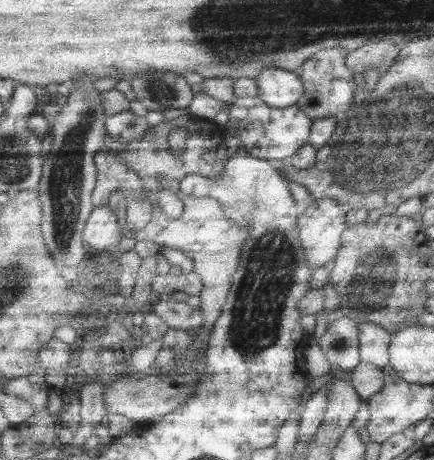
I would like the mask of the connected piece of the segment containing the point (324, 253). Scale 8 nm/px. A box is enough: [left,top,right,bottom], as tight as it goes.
[299,199,347,271]

